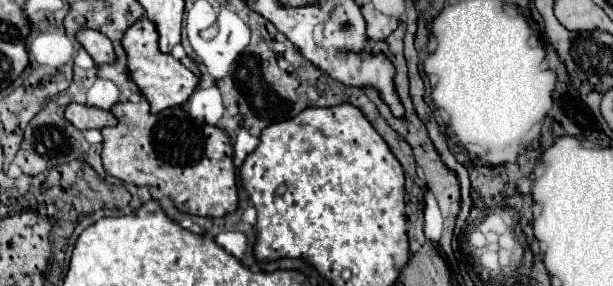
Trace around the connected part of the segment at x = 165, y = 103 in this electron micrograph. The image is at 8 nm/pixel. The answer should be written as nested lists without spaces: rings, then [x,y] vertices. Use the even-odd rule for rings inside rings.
[[[149,18],[137,20],[121,38],[121,44],[127,52],[127,74],[129,78],[139,86],[141,94],[147,98],[151,112],[157,114],[165,108],[181,106],[189,100],[193,90],[197,88],[197,76],[187,70],[179,60],[175,60],[171,54],[163,54],[157,48],[157,28]]]

